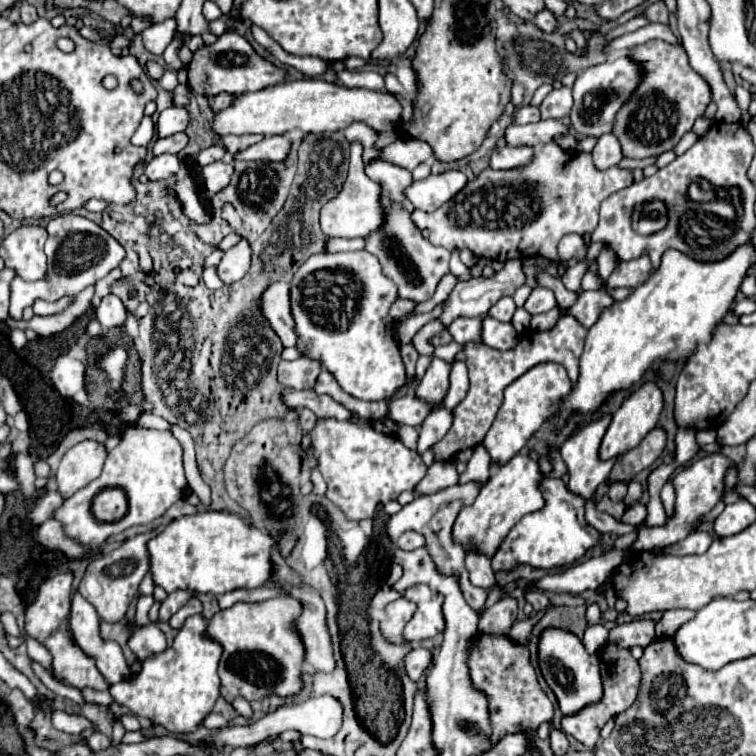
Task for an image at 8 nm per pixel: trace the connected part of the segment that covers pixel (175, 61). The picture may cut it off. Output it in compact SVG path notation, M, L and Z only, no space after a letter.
M174 39L168 47L166 47L166 51L164 51L164 61L174 69L174 71L178 71L178 69L184 69L186 65L178 59L178 55L176 55L176 51L178 51L178 47L182 45L182 39Z

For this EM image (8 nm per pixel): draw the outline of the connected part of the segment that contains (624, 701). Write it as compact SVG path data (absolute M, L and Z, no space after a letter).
M604 645L600 649L600 673L602 673L602 683L604 683L604 695L602 695L602 699L596 701L594 705L586 705L578 713L566 715L562 719L562 731L566 735L572 735L574 739L578 739L580 743L584 743L590 749L596 745L602 725L608 719L612 719L614 715L618 715L620 711L626 711L636 701L638 687L640 687L638 661L630 655L628 649L620 649L616 645Z

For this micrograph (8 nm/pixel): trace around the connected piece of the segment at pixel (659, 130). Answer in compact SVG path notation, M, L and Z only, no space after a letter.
M648 41L634 47L630 55L644 67L644 79L616 115L612 133L624 149L624 157L646 159L674 149L680 137L692 129L694 121L704 115L712 101L712 93L706 79L690 67L684 47L674 47L664 41Z

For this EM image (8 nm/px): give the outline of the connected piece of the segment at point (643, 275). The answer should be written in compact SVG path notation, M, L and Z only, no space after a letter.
M646 255L632 261L620 261L606 283L610 287L636 287L648 279L650 269L652 269L652 263Z

